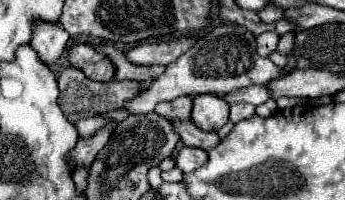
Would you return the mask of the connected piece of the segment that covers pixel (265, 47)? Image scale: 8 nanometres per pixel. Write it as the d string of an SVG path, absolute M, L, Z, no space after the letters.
M263 32L257 36L257 52L261 52L261 56L269 56L271 52L275 52L277 44L279 44L277 32Z

